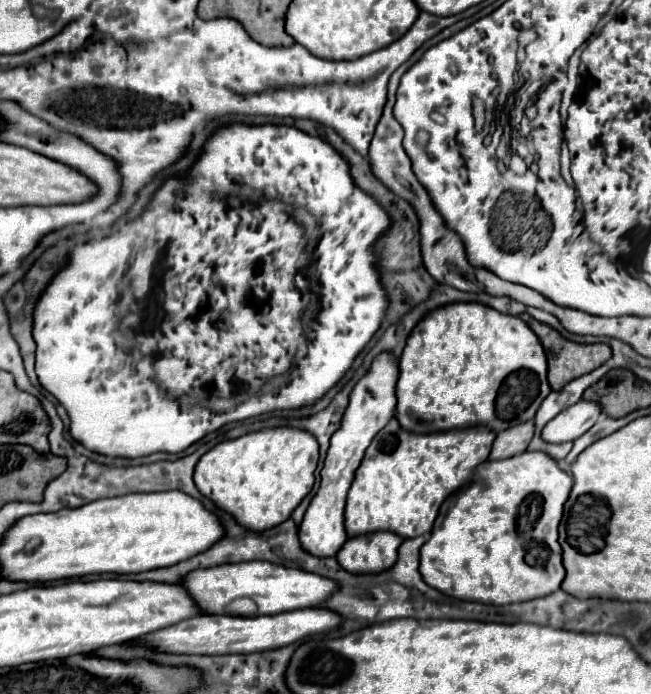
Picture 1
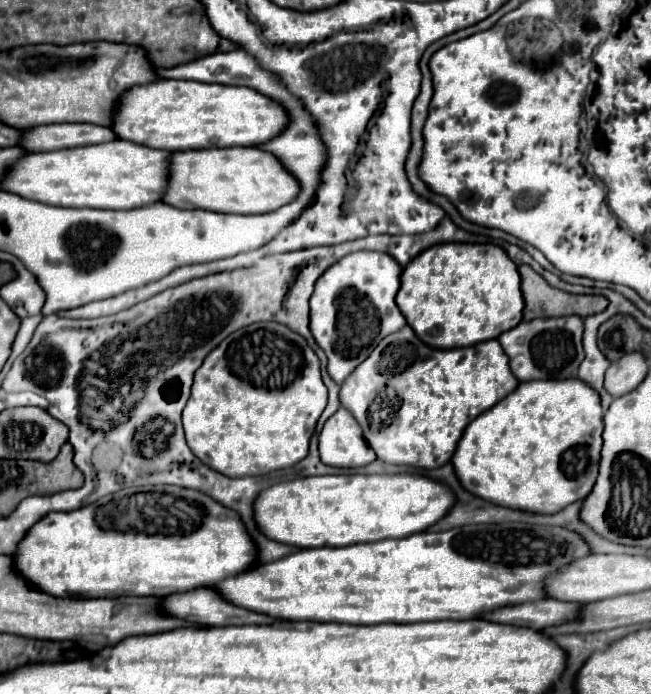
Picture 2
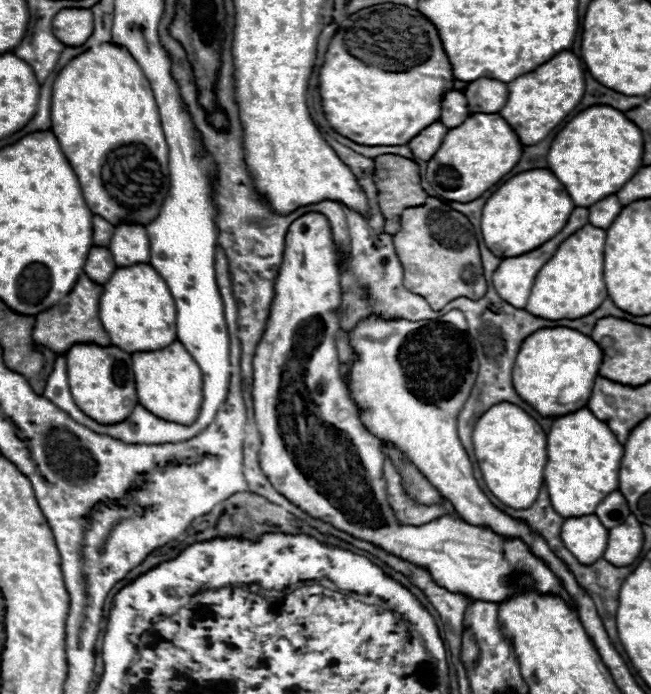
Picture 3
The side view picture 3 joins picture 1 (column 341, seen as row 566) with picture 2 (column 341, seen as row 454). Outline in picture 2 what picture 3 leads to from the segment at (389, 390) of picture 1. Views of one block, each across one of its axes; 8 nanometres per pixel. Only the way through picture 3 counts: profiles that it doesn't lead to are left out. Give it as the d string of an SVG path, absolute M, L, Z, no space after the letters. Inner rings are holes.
M354 252L338 260L318 278L310 298L310 330L316 344L328 356L328 374L342 384L358 364L362 364L374 346L388 334L406 326L406 320L394 298L400 288L402 268L390 254Z

